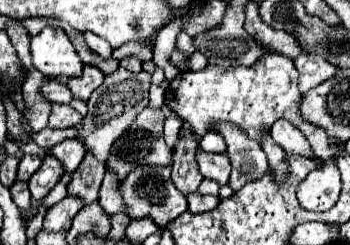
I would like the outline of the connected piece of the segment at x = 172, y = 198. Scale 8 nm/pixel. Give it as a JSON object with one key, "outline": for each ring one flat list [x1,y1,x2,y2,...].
{"outline":[[139,165,135,171,131,171,125,179,119,181,119,191,125,203,125,213,131,219,151,217,161,229,165,229,169,221,173,221,175,217,187,211,185,195,171,181,171,165,167,167,141,167]]}

